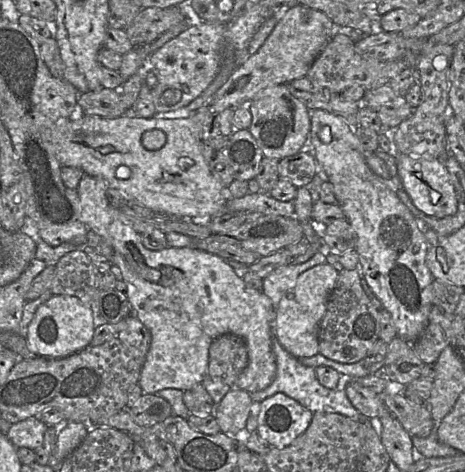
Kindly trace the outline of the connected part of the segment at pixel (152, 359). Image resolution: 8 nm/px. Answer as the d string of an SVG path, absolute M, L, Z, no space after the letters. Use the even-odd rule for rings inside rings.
M84 174L77 191L80 202L80 220L89 230L102 236L114 249L113 266L117 266L127 284L127 297L132 313L151 333L151 345L143 364L139 386L143 394L156 394L163 389L186 391L203 382L208 375L209 349L213 341L224 334L234 334L244 339L249 363L236 382L238 389L248 393L267 388L276 375L275 356L271 346L271 334L276 321L276 308L270 299L259 291L248 288L227 260L196 247L170 247L153 251L147 249L128 220L119 215L107 197L106 181L98 176Z

